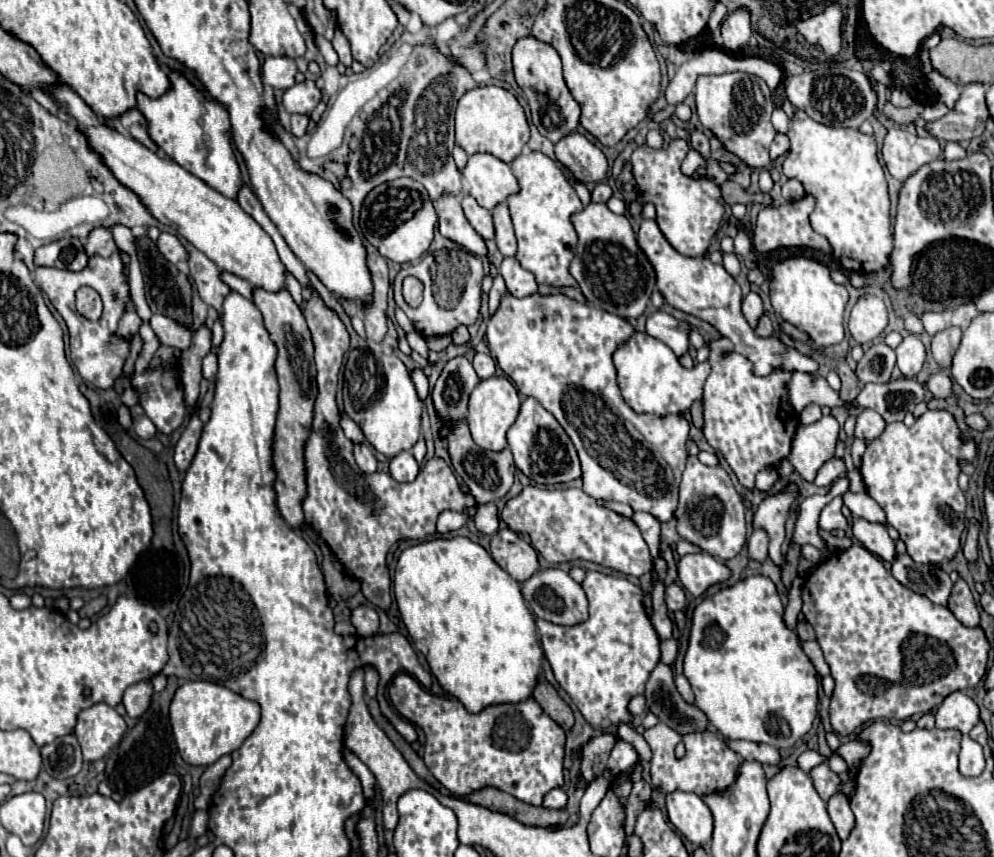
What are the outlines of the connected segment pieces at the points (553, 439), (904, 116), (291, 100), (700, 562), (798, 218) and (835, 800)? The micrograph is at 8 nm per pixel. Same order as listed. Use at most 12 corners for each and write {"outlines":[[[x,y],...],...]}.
{"outlines":[[[534,397],[508,429],[516,467],[536,485],[582,477],[578,453]],[[886,103],[884,113],[896,123],[914,123],[922,107],[896,109]],[[312,79],[284,91],[288,113],[306,113],[320,103],[320,89]],[[708,553],[678,561],[678,579],[694,597],[726,581],[730,569]],[[806,195],[758,213],[754,247],[810,247],[832,253],[810,227],[816,199]],[[844,793],[830,797],[826,807],[844,841],[854,827],[848,797]]]}

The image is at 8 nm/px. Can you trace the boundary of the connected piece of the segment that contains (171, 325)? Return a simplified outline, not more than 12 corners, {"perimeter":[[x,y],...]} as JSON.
{"perimeter":[[166,315],[150,325],[162,345],[188,349],[192,331]]}

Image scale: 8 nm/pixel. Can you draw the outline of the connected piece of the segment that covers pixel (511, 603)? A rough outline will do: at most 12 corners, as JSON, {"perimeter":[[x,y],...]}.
{"perimeter":[[468,537],[404,549],[394,597],[474,713],[528,699],[534,615]]}

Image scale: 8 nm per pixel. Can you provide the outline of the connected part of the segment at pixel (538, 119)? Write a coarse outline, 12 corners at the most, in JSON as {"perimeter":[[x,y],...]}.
{"perimeter":[[514,45],[516,83],[532,123],[558,143],[574,133],[580,107],[550,45]]}

